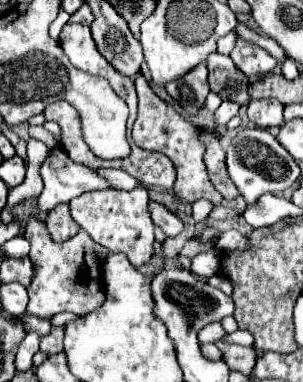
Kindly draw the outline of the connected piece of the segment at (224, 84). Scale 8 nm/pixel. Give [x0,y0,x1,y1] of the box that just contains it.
[207,53,249,105]

